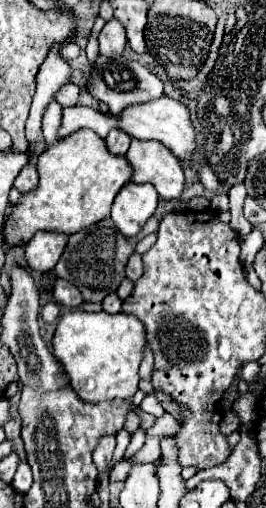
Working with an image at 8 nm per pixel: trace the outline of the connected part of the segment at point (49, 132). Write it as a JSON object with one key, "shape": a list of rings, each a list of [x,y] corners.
{"shape":[[[52,101],[48,105],[48,109],[44,111],[44,117],[42,117],[42,133],[46,137],[46,145],[54,145],[58,141],[56,133],[58,133],[58,127],[60,127],[60,111],[62,107],[57,101]]]}

